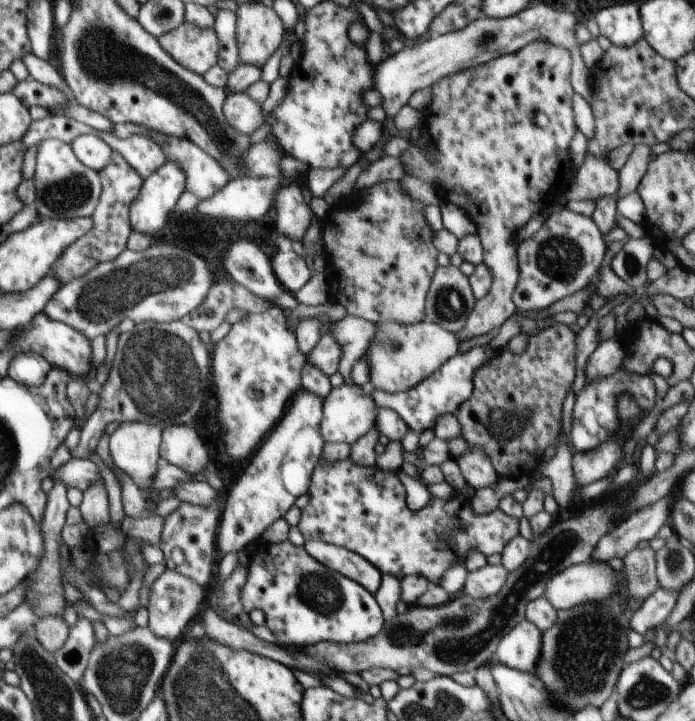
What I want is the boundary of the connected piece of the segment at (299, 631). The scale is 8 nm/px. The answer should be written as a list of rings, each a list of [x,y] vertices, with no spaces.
[[[288,539],[276,544],[255,547],[247,569],[247,581],[241,594],[244,610],[250,612],[255,607],[262,610],[266,626],[280,645],[307,647],[322,641],[340,644],[359,643],[374,638],[383,629],[386,619],[373,594],[356,581],[319,563],[303,546],[296,546]]]

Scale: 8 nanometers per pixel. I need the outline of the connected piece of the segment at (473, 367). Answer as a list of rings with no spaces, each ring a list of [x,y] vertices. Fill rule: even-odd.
[[[490,344],[470,348],[464,354],[457,353],[453,358],[444,362],[444,365],[440,366],[440,369],[436,370],[431,376],[405,391],[387,393],[384,390],[372,389],[371,386],[367,388],[378,409],[391,408],[396,411],[410,430],[417,432],[419,435],[425,432],[433,434],[434,428],[442,416],[456,414],[459,407],[472,397],[475,388],[473,377],[476,370],[488,365],[499,353],[500,349],[494,350]]]

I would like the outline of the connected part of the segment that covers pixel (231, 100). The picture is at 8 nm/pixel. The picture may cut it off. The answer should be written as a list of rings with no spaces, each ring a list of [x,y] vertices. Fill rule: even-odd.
[[[227,92],[223,115],[238,133],[250,137],[265,123],[261,104],[248,96],[248,93]]]

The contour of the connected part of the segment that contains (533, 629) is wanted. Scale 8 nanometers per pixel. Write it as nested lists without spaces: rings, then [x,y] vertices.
[[[520,622],[504,635],[497,646],[494,659],[508,668],[534,673],[541,657],[542,633],[533,622]]]

